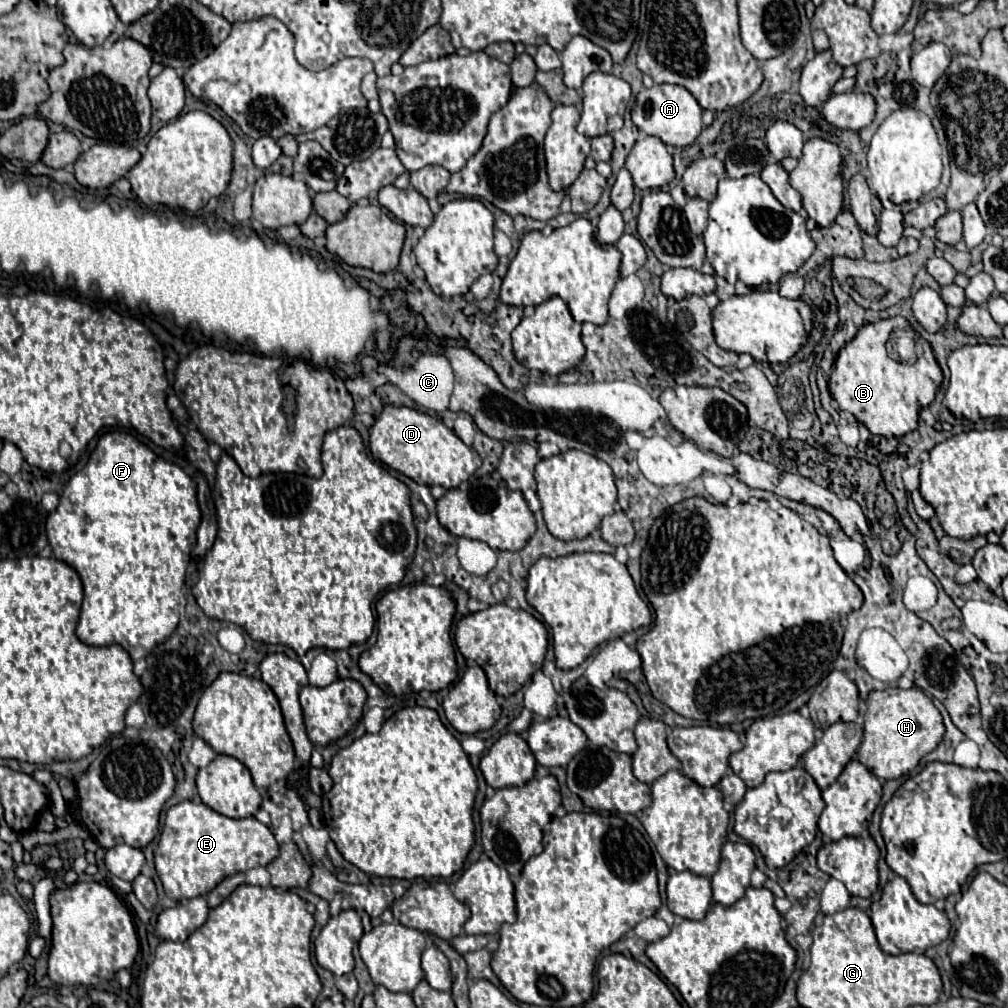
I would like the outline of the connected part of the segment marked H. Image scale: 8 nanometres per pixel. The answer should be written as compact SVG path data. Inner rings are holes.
M875 690L867 696L867 706L865 734L857 750L857 758L881 780L907 776L919 764L919 760L933 752L943 740L943 716L935 708L931 698L925 696L921 690Z

